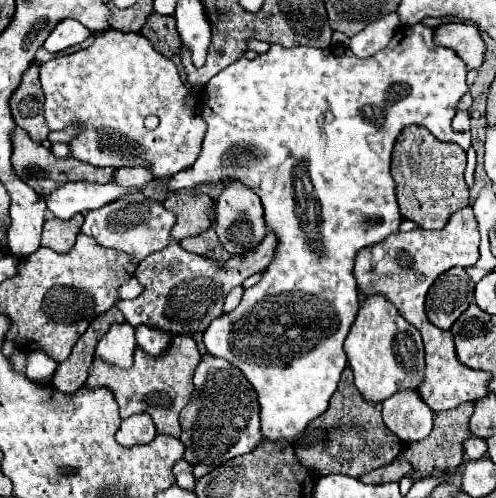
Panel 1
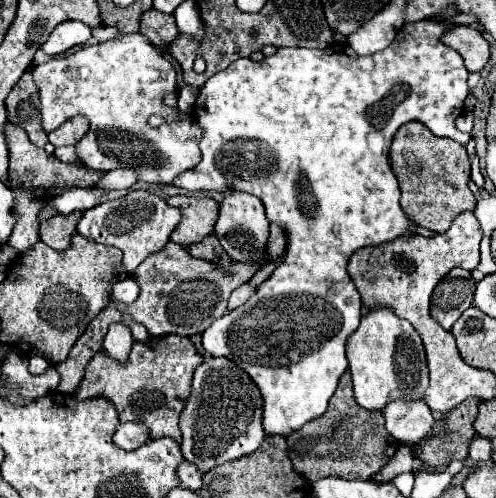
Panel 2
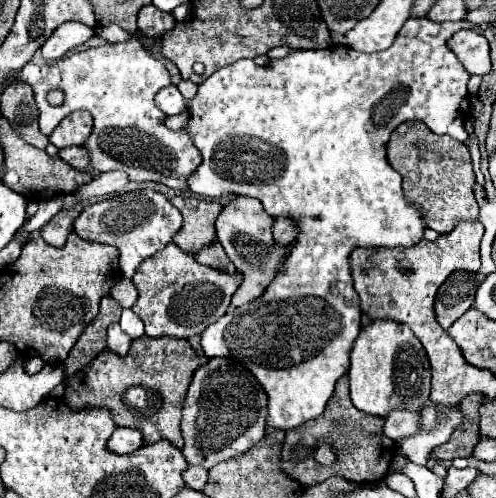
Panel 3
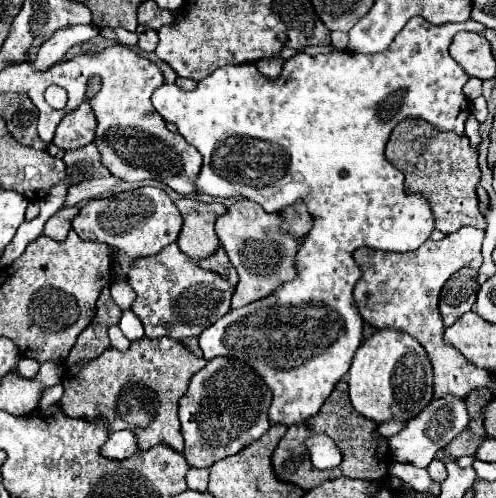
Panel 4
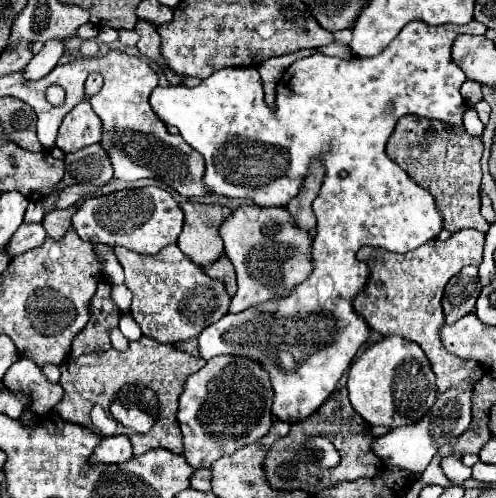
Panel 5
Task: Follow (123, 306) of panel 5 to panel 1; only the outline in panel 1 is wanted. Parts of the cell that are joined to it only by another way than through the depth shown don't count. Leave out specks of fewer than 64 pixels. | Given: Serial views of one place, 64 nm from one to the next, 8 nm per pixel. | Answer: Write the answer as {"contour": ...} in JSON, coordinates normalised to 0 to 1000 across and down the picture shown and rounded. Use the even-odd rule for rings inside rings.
{"contour":[[[262,558],[262,562],[254,562],[254,566],[238,578],[238,594],[242,594],[246,602],[266,602],[266,598],[282,594],[286,582],[290,582],[290,578],[282,574],[282,566],[278,566],[274,558]]]}

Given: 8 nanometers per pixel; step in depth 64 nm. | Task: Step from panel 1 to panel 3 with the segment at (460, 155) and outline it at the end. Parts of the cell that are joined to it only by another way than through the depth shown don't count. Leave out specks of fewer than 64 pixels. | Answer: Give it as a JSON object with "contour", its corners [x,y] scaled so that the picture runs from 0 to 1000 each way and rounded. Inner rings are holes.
{"contour":[[[810,245],[786,273],[782,325],[810,349],[810,378],[823,406],[847,414],[863,458],[883,470],[903,470],[923,446],[964,442],[964,410],[952,386],[960,365],[944,293],[911,273],[875,269],[855,245]]]}

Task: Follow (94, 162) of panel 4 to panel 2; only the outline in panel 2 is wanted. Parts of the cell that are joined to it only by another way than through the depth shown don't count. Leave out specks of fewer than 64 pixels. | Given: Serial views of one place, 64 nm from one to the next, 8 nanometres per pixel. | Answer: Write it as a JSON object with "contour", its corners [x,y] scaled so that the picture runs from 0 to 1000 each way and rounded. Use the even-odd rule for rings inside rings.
{"contour":[[[125,293],[125,297],[113,297],[109,309],[113,309],[125,325],[157,325],[157,309],[153,309],[153,297],[149,297],[149,293]]]}

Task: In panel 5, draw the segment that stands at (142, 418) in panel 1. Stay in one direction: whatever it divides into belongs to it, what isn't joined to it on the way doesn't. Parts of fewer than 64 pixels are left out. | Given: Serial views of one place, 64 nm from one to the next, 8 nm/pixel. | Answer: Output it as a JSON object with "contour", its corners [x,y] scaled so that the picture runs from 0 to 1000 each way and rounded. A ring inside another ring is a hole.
{"contour":[[[218,876],[185,908],[177,932],[246,932],[266,920],[266,892],[254,876]]]}

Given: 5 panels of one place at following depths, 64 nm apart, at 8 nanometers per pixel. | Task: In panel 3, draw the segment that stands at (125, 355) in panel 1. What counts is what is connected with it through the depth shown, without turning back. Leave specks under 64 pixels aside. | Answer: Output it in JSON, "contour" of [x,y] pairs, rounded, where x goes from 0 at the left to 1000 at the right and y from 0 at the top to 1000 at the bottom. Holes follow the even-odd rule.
{"contour":[[[226,651],[218,659],[218,699],[242,715],[250,715],[262,703],[262,675],[246,667],[246,659],[238,651]]]}

